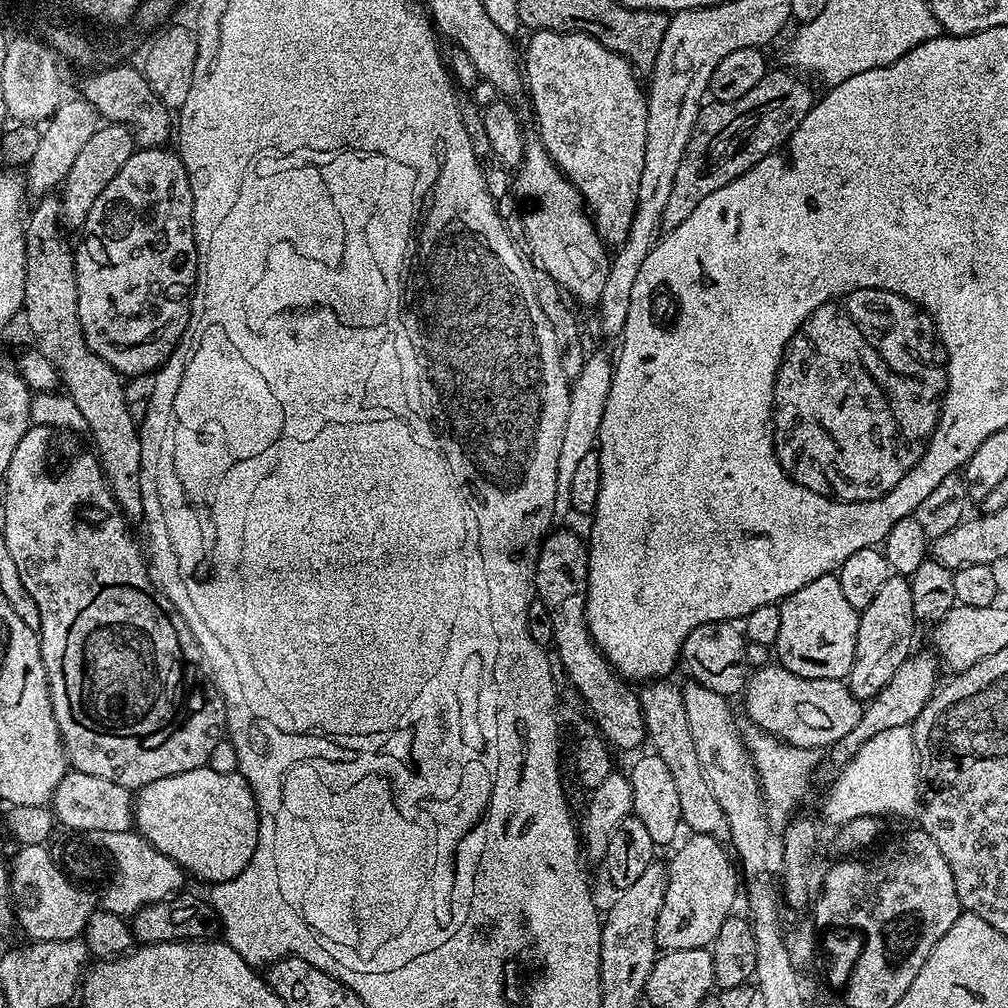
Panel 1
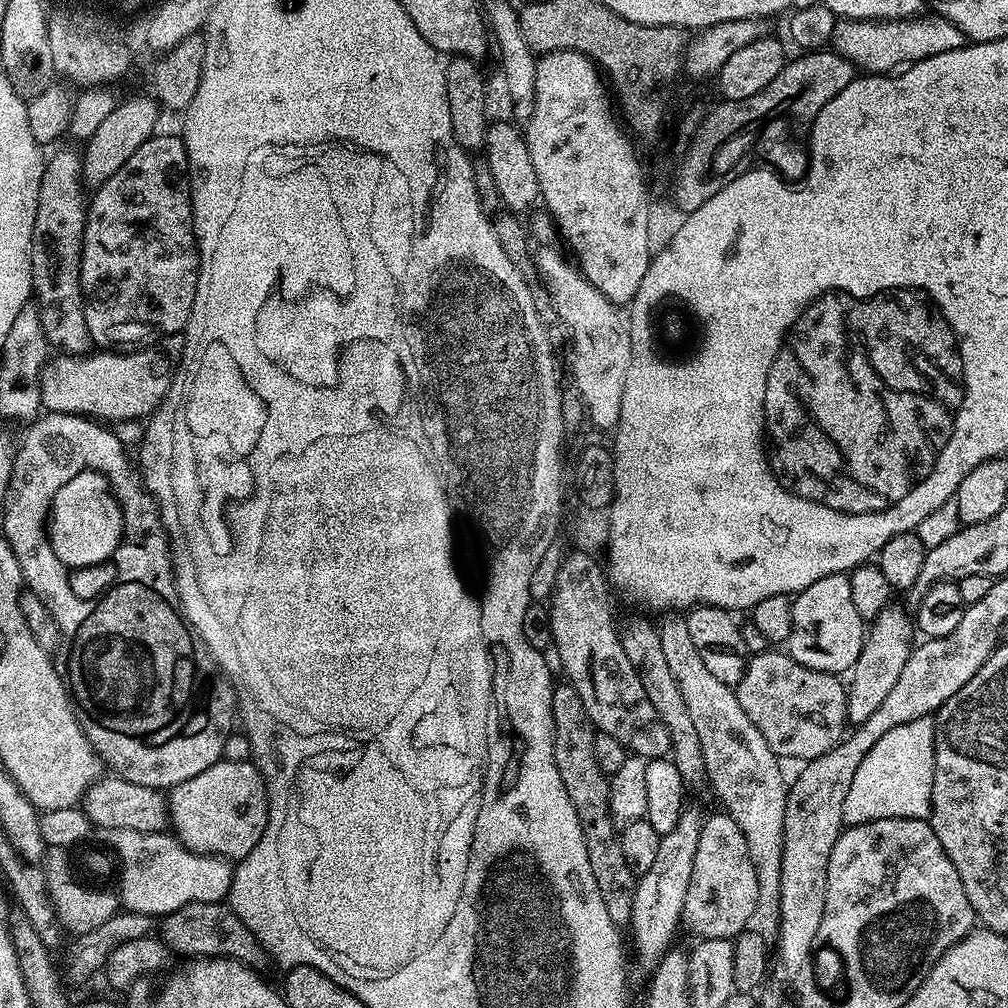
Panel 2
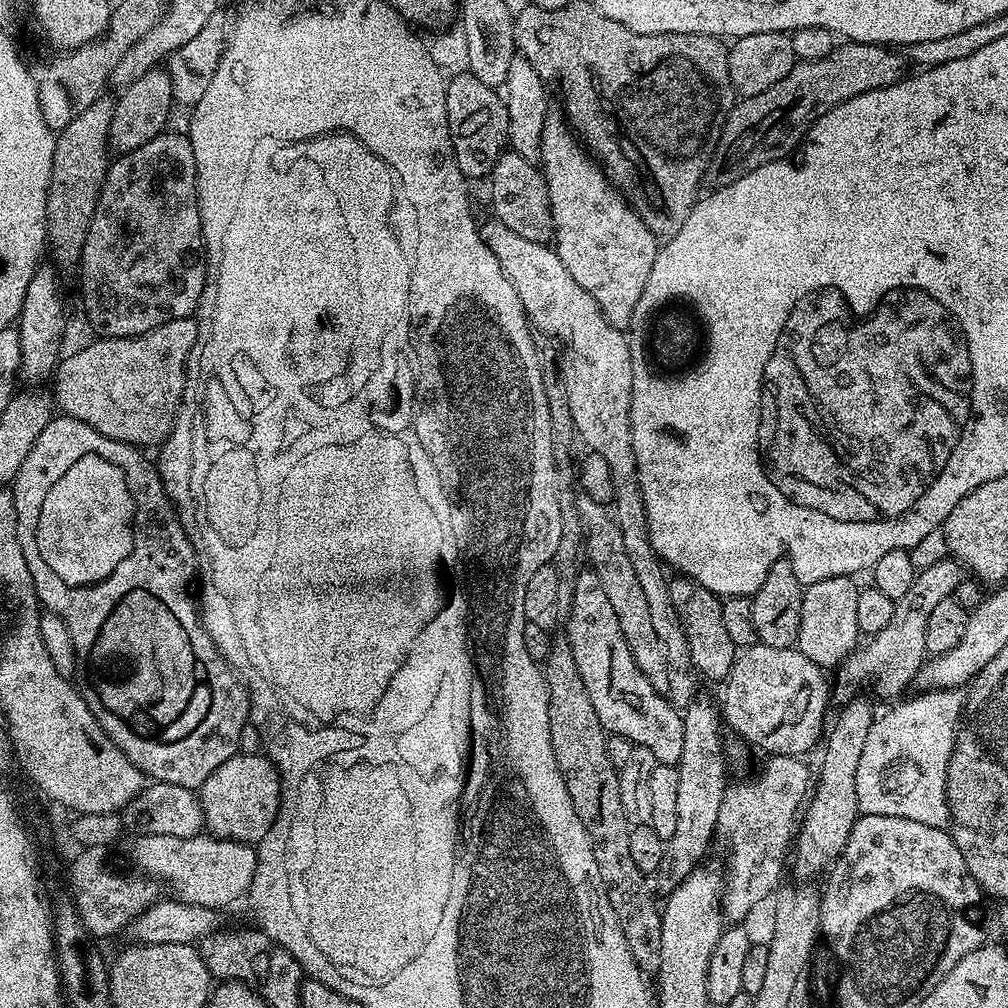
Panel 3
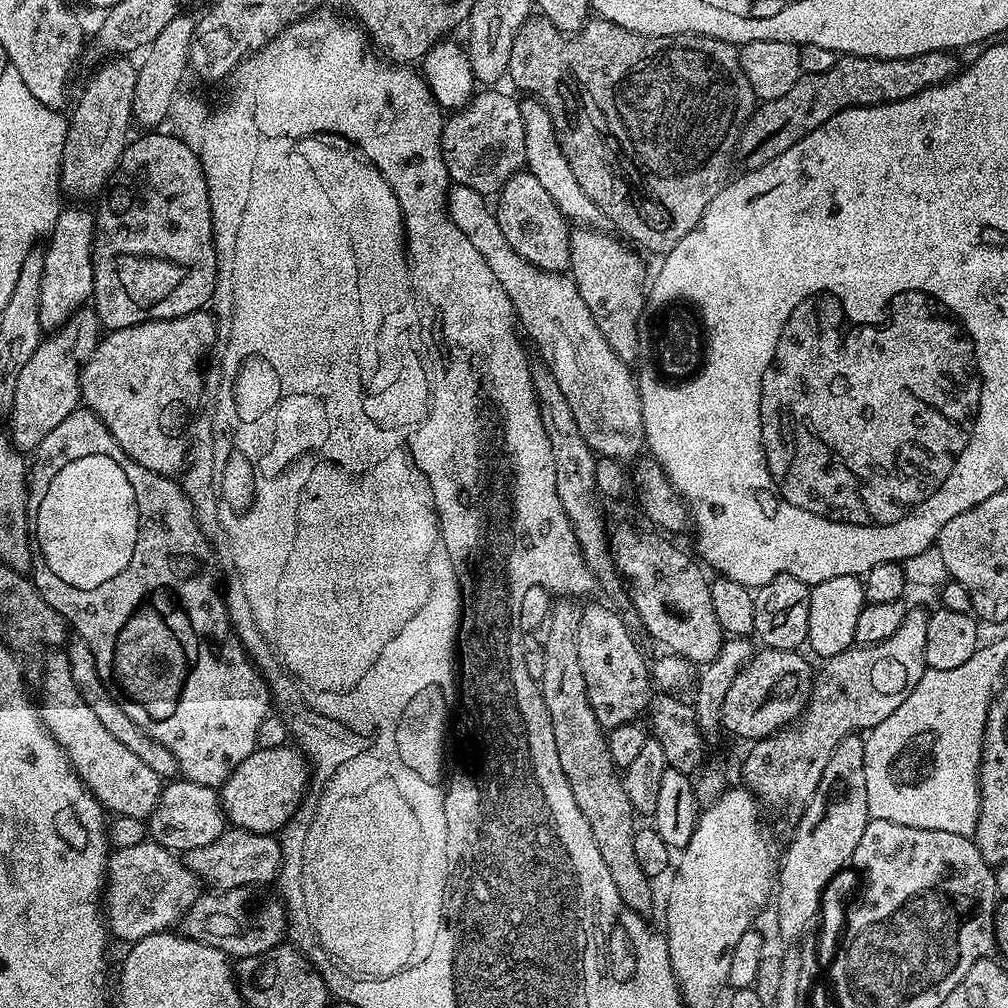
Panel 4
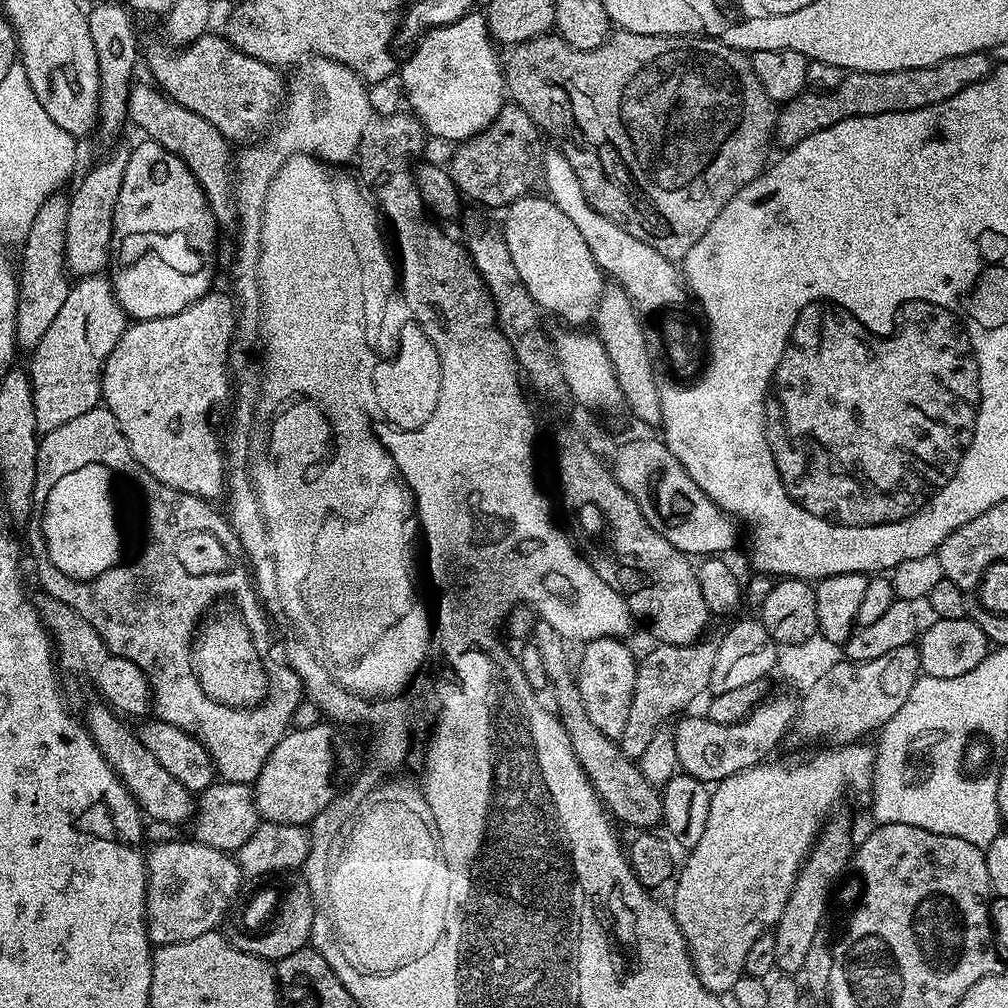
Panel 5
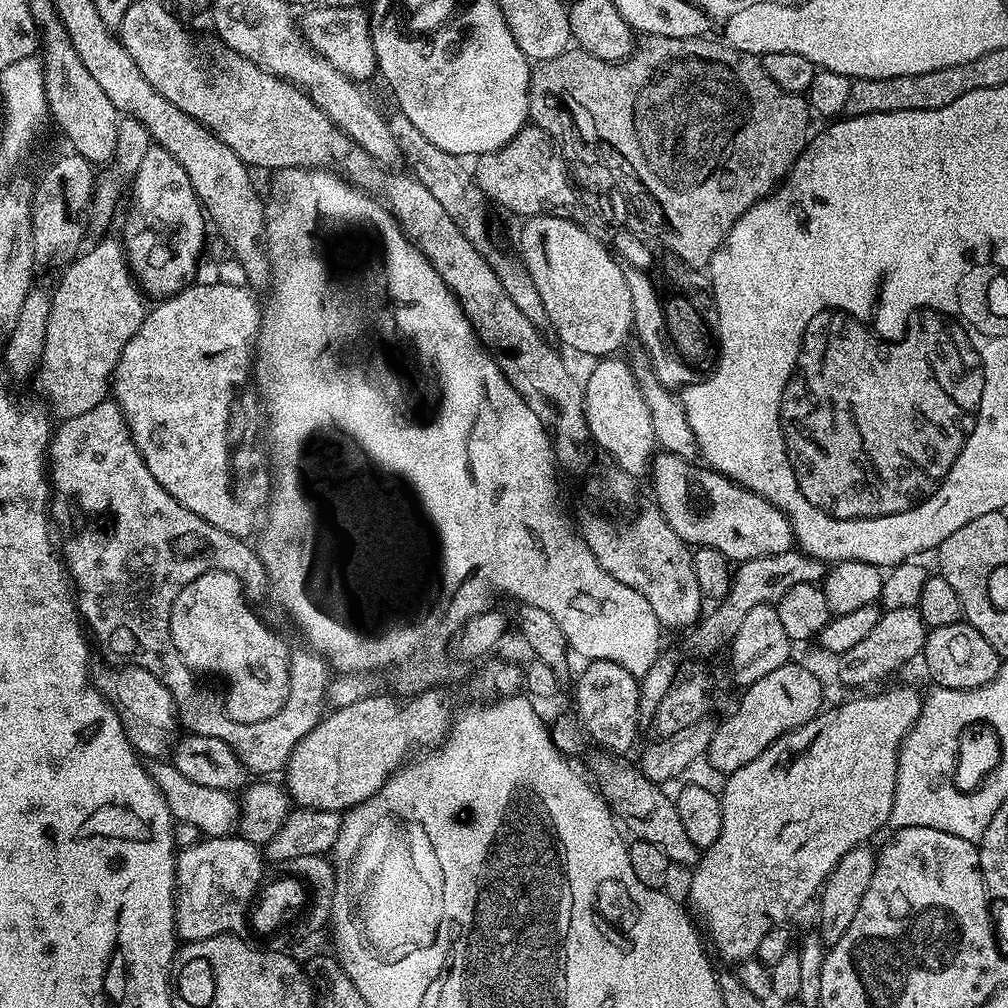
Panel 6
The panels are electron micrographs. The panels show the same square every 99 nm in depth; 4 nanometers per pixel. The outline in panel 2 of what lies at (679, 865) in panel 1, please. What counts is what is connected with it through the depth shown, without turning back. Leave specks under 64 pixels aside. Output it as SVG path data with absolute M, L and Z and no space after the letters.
M716 810L713 816L709 815L704 821L702 826L702 834L698 834L698 848L694 850L694 868L690 870L690 886L686 890L686 900L684 902L684 913L682 920L685 925L689 924L692 927L692 932L696 935L696 938L703 938L705 940L732 940L740 935L749 927L752 915L756 909L756 902L758 900L758 878L756 877L756 871L752 865L752 859L748 853L748 847L746 846L746 838L742 834L742 830L738 830L738 822L734 822L734 818L728 815L723 810Z

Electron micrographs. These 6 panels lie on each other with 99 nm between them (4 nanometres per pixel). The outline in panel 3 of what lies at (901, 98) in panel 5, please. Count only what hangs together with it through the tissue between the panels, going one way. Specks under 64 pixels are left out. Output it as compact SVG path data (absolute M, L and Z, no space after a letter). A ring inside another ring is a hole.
M841 43L826 58L802 60L793 66L790 74L782 78L770 90L757 96L743 97L728 116L726 126L720 135L716 152L708 164L707 183L713 189L724 188L736 181L738 176L768 163L773 155L772 144L776 140L775 155L788 158L801 147L812 124L822 114L834 110L842 102L870 90L897 84L905 75L906 60L896 50L889 50L879 44ZM776 120L776 128L771 124ZM772 152L772 153L771 153Z

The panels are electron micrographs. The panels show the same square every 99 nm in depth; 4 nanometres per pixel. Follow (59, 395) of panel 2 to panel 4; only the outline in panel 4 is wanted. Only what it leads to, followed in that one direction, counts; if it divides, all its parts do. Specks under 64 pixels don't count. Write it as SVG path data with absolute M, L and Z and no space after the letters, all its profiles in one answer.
M208 310L182 314L169 320L147 320L134 326L113 328L80 369L83 407L102 421L118 446L122 446L124 453L134 458L138 466L146 466L146 470L157 472L159 476L175 477L190 456L190 421L201 407L204 394L205 369L202 365L215 342L216 317Z

